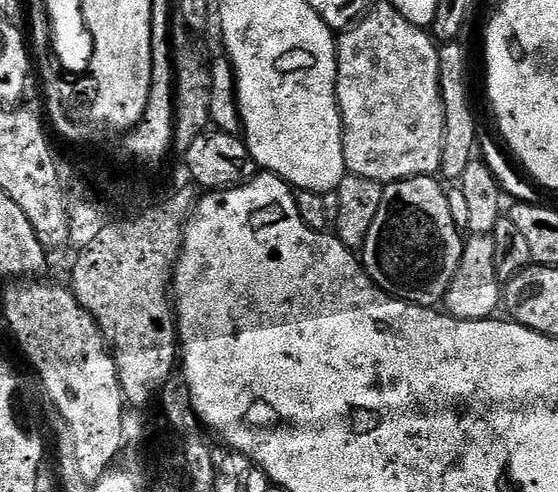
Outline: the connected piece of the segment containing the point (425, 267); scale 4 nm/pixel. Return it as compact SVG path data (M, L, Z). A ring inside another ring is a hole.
M436 176L391 181L384 189L384 206L362 249L362 263L379 288L424 308L443 301L460 268L466 243L465 237L460 237L452 204L438 181ZM443 268L445 280L440 280Z

